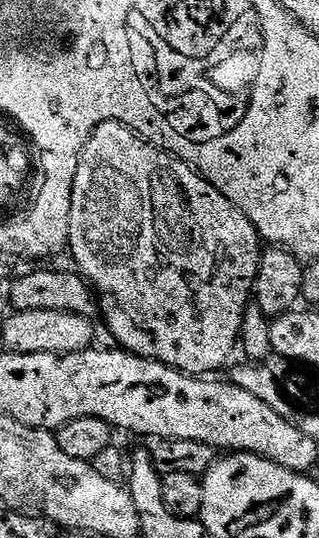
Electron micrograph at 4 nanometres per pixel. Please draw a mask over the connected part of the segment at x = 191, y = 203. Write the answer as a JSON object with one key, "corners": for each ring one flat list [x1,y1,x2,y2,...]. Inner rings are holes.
{"corners":[[103,123,98,125,92,136,86,141,78,161,78,173,74,177,73,199,70,201,70,233,68,234,67,250,72,251,72,259,76,262,75,270,99,294,104,294,102,299,102,315,104,311,104,323,108,331,117,339,123,350,129,351,131,355,139,355,140,358,157,363,164,363,173,367,176,371,183,371,185,375,197,377,208,377,211,371,220,371,228,363,232,350,237,350,240,343,240,330,244,324,244,312,250,306,253,298,253,287,256,283,256,274,259,272,260,260,262,258,262,236,256,231,256,227,242,214,225,196,220,199,222,193,216,195,219,189,214,184,204,180,203,175,197,170,184,171,180,167,183,159,172,163,176,156,167,150,161,149,155,142,146,140,136,134,126,125,121,123]]}

